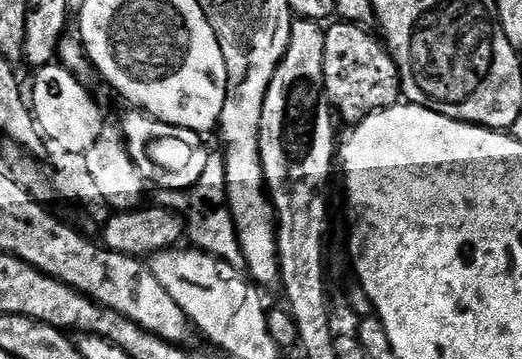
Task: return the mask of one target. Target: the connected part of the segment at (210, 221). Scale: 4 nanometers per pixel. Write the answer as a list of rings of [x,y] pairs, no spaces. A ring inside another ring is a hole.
[[[210,152],[202,176],[188,190],[158,190],[156,194],[158,206],[169,209],[182,217],[186,225],[188,242],[191,241],[190,244],[194,248],[205,251],[233,267],[244,266],[237,230],[234,229],[233,218],[226,201],[226,165],[222,152]]]

